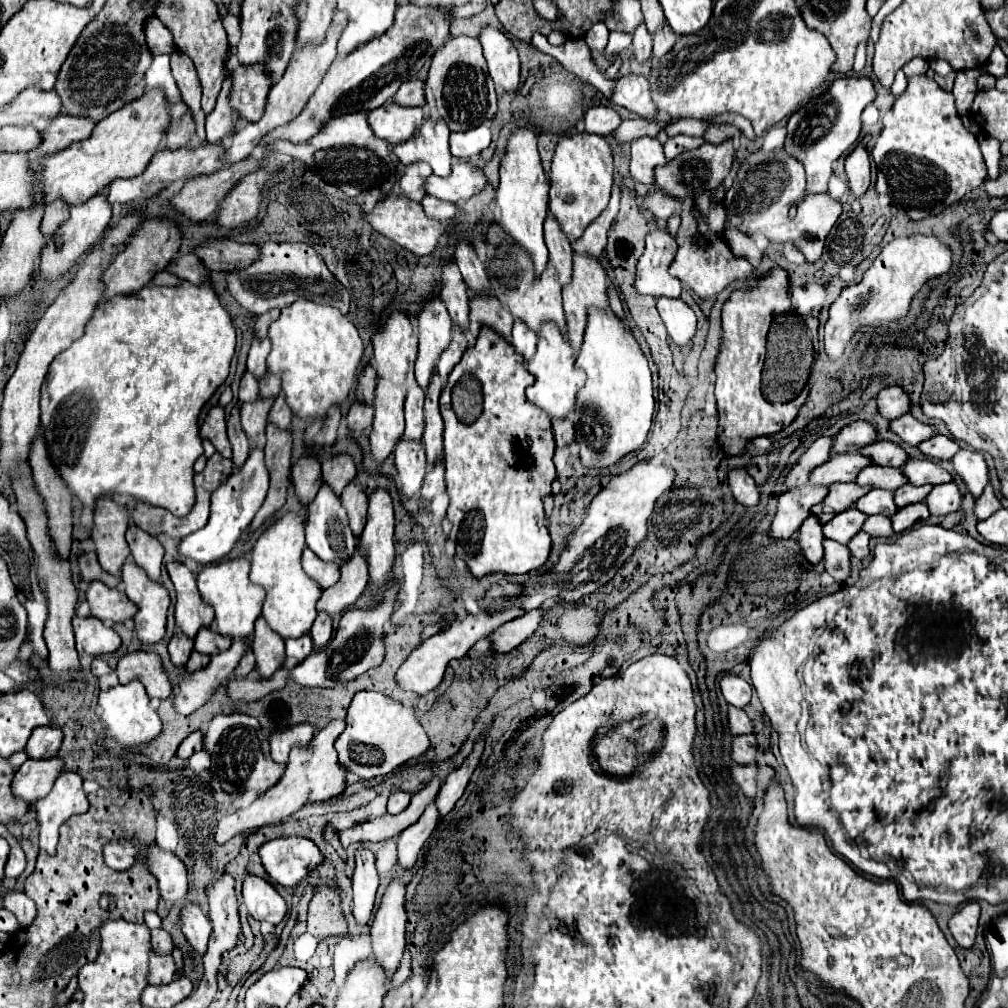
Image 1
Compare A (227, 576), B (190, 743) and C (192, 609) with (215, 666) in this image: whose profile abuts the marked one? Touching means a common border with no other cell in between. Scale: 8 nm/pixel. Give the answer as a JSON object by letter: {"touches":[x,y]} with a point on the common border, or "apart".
{"A":{"touches":[241,638]},"B":"apart","C":"apart"}

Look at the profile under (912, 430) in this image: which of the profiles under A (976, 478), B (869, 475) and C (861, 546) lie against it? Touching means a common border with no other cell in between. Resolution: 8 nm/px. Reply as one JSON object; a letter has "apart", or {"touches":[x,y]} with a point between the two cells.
{"A":"apart","B":"apart","C":"apart"}

